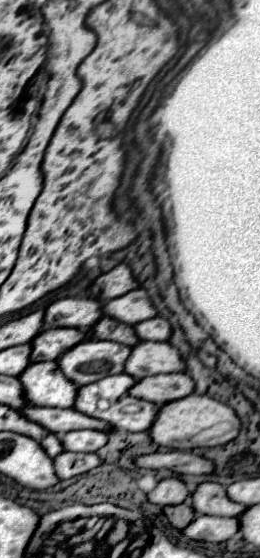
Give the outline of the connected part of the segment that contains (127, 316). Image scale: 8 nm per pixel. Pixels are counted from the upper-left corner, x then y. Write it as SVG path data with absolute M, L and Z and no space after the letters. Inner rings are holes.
M140 287L104 303L102 313L106 317L116 319L116 321L126 323L126 325L134 325L134 323L146 321L146 319L156 315L146 291L140 289Z

